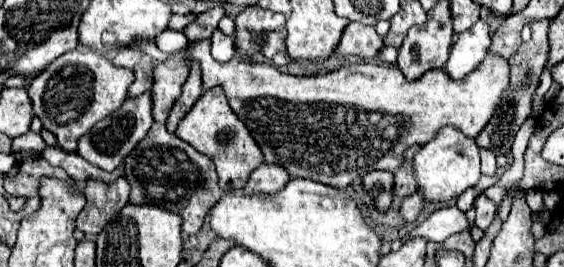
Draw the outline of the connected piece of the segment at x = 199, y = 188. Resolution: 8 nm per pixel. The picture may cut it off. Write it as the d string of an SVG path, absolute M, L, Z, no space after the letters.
M154 124L144 140L124 158L124 174L132 186L130 204L152 204L182 216L182 230L196 234L204 222L210 204L222 198L214 164L176 134L166 132L164 124Z

